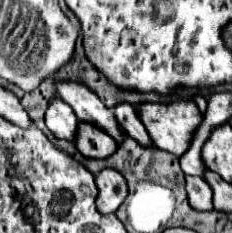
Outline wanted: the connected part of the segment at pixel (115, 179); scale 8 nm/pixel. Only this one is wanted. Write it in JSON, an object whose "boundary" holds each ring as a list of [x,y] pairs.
{"boundary":[[[106,168],[100,170],[96,174],[96,186],[98,186],[98,198],[96,198],[96,206],[102,214],[110,214],[116,212],[118,206],[126,200],[128,196],[128,184],[124,180],[124,176],[120,172],[116,172],[114,168]]]}

